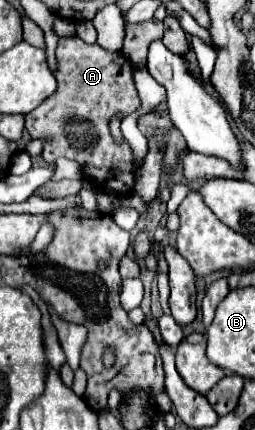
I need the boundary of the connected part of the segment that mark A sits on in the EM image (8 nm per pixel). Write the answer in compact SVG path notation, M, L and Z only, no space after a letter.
M69 36L59 38L57 46L57 82L59 88L45 104L25 114L25 130L31 138L43 140L43 160L55 164L57 158L69 158L91 168L103 168L111 176L119 178L127 186L127 194L135 188L135 172L139 164L135 162L127 142L117 144L115 160L115 140L109 132L109 122L113 116L133 114L141 102L133 84L133 68L129 60L119 52L105 52L97 44L81 44L81 38Z

